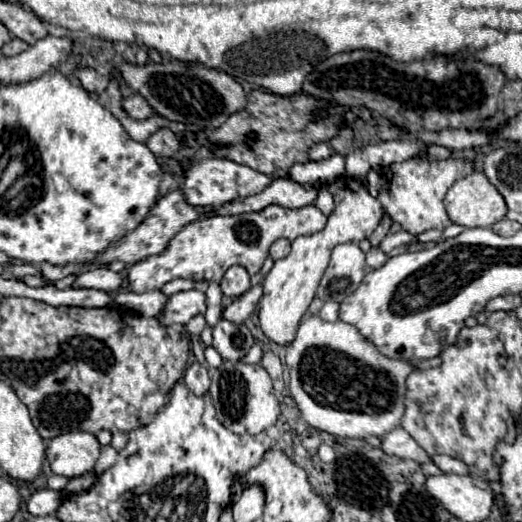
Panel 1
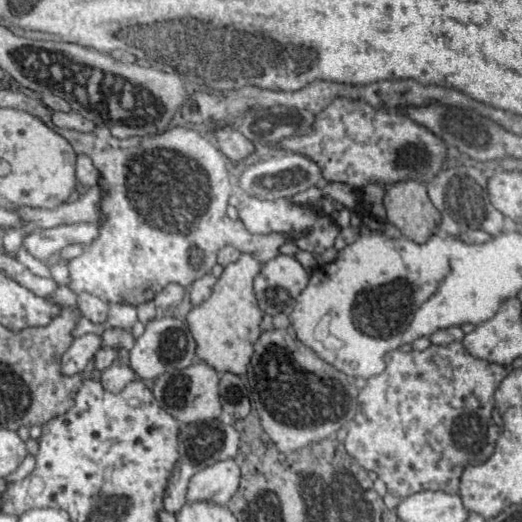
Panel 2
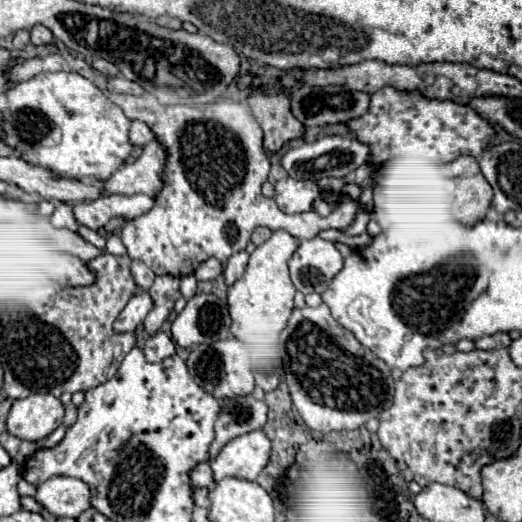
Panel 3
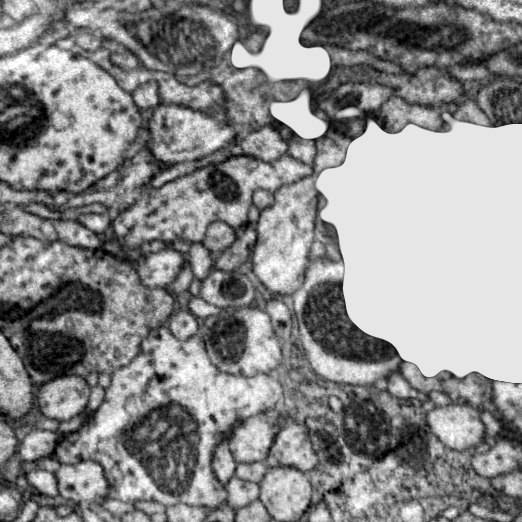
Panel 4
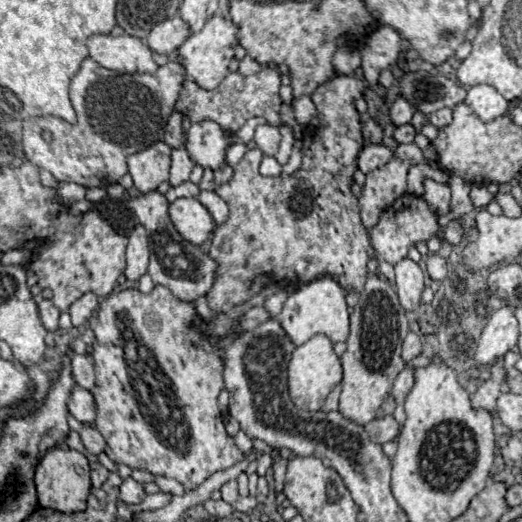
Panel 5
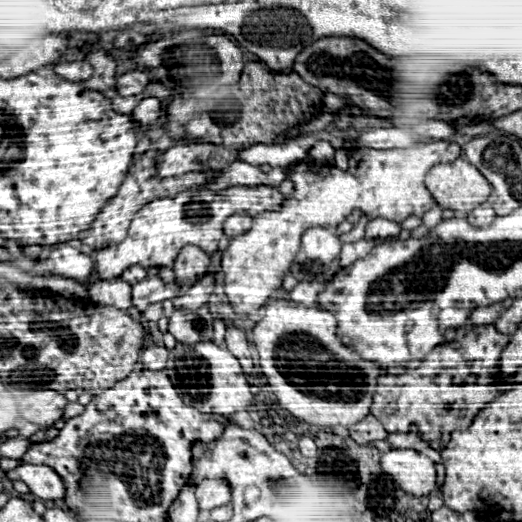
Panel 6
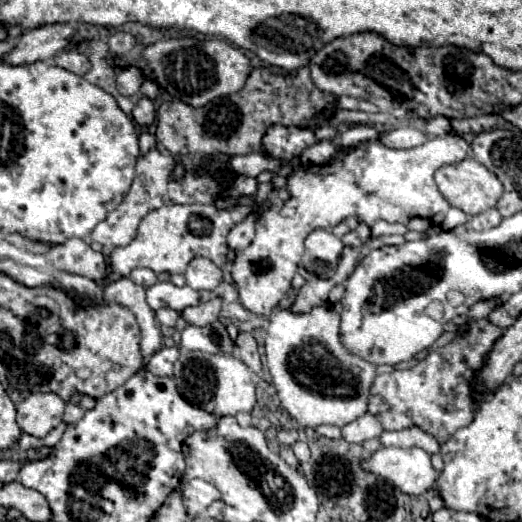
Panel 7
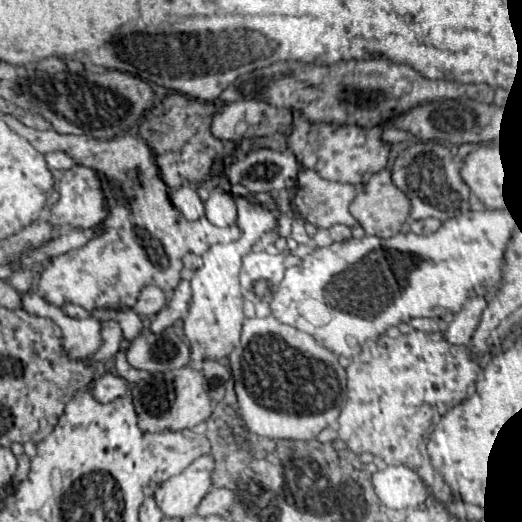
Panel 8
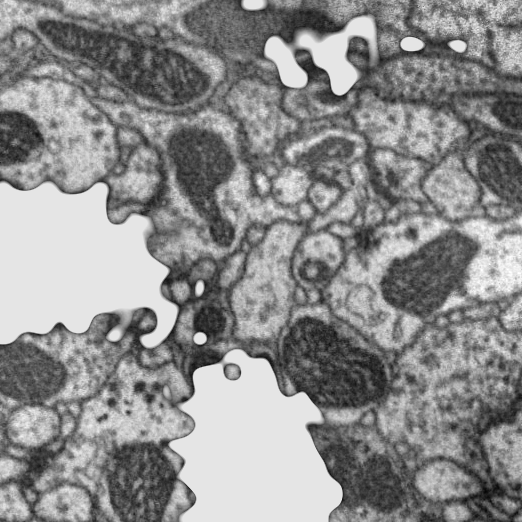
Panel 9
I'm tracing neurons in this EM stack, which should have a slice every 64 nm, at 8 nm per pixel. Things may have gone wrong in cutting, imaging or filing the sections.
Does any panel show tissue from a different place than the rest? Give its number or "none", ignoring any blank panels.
5

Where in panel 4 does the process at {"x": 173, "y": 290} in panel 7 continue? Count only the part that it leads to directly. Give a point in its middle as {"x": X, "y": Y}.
{"x": 161, "y": 269}

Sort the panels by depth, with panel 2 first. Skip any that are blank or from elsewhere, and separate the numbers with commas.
2, 3, 9, 8, 4, 1, 6, 7

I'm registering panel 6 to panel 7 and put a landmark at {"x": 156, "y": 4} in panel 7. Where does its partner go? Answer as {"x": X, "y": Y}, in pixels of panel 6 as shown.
{"x": 165, "y": 0}

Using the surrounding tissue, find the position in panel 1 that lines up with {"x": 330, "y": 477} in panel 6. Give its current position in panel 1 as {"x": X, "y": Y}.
{"x": 349, "y": 486}

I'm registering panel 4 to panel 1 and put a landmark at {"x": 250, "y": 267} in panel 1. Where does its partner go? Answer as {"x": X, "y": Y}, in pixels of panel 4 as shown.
{"x": 232, "y": 222}

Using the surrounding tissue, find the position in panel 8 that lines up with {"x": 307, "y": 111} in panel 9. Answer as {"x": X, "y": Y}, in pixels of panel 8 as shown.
{"x": 234, "y": 132}

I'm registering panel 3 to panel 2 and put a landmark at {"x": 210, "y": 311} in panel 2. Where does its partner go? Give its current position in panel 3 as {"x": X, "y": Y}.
{"x": 245, "y": 286}

